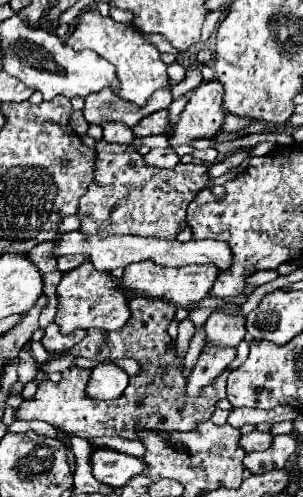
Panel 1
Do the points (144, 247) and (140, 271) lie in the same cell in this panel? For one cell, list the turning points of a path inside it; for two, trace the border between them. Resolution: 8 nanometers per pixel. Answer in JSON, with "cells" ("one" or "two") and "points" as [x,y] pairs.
{"cells":"two","points":[[124,269],[135,262],[153,261],[154,265],[173,268],[211,263],[220,268],[220,271]]}

